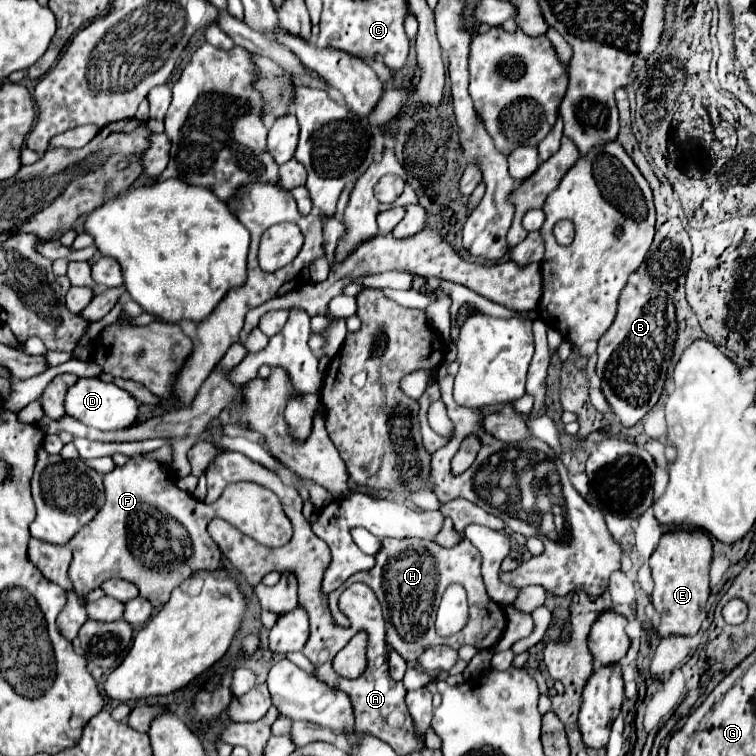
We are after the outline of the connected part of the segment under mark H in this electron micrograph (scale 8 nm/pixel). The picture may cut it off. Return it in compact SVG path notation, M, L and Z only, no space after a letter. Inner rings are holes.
M386 539L386 545L382 545L380 553L376 555L376 567L372 571L362 571L348 577L342 589L360 581L378 595L378 601L386 611L386 643L408 663L414 663L428 647L434 645L448 645L452 649L460 649L462 645L488 649L496 645L498 637L504 631L506 617L486 593L480 563L480 551L468 539L462 539L454 547L438 547L434 541L424 539ZM450 583L464 585L468 593L468 629L458 635L440 637L434 631L436 607L440 603L440 595ZM492 629L496 629L496 633L492 633Z

